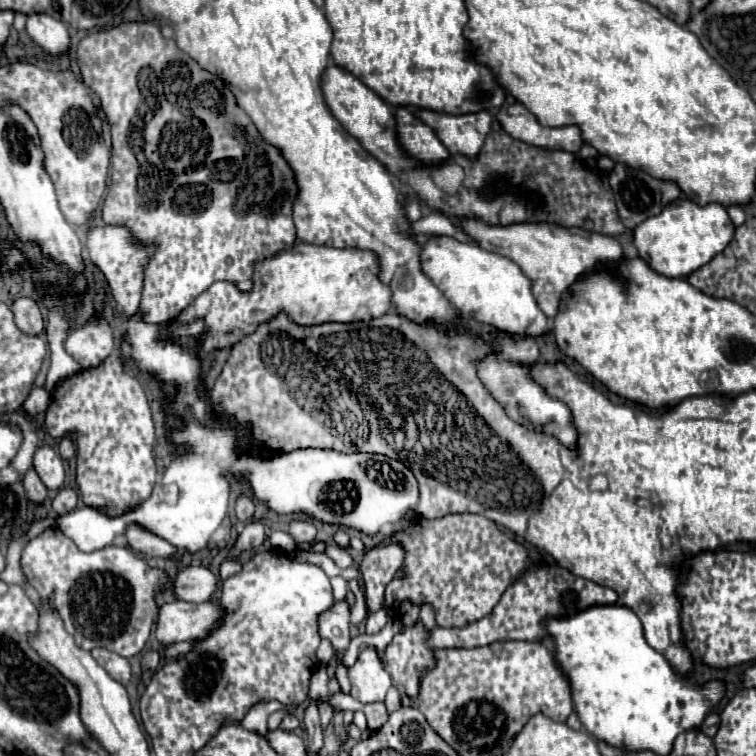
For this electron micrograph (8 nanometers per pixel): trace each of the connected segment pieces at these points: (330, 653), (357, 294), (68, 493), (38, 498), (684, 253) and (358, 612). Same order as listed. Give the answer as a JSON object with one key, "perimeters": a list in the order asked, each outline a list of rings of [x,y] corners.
{"perimeters":[[[[322,640],[322,644],[320,644],[320,648],[318,648],[318,654],[316,654],[316,656],[318,656],[318,660],[320,660],[320,662],[324,662],[324,664],[326,664],[326,662],[330,662],[330,660],[334,658],[334,652],[336,652],[336,650],[334,650],[332,642],[330,642],[330,640]]],[[[298,242],[280,252],[280,256],[256,262],[254,288],[250,294],[242,294],[230,282],[214,282],[214,286],[204,290],[194,304],[178,314],[178,318],[180,322],[206,320],[210,330],[202,342],[204,354],[234,346],[246,334],[252,334],[260,322],[270,322],[280,312],[286,312],[302,326],[372,320],[392,310],[392,290],[388,284],[382,284],[378,274],[380,260],[372,250],[326,248]]],[[[60,488],[52,500],[52,506],[62,516],[62,514],[66,514],[78,506],[78,494],[72,488]]],[[[30,468],[28,474],[26,474],[26,478],[24,478],[24,490],[26,490],[28,500],[34,502],[36,506],[42,506],[44,500],[48,498],[48,490],[42,484],[42,480],[38,478],[38,474],[34,474],[34,468]]],[[[676,200],[670,206],[664,206],[662,214],[636,226],[634,246],[638,256],[658,274],[668,278],[686,278],[720,254],[732,240],[734,230],[736,226],[724,206],[698,206],[692,200]]],[[[360,592],[360,596],[356,596],[356,604],[352,606],[352,624],[358,626],[364,618],[366,618],[366,602],[364,602],[362,592]]]]}

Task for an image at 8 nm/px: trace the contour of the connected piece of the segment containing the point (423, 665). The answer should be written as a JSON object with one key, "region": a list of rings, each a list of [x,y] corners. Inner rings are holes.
{"region":[[[416,624],[394,636],[384,652],[386,670],[406,702],[418,694],[422,670],[434,666],[434,652],[426,646],[426,638],[428,630],[422,624]]]}

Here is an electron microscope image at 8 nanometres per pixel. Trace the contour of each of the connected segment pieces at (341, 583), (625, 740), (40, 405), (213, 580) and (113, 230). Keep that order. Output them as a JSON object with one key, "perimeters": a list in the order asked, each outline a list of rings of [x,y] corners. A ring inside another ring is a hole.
{"perimeters":[[[[332,578],[332,588],[334,588],[334,598],[336,600],[346,600],[348,596],[348,582],[344,578]]],[[[590,606],[568,618],[548,618],[546,632],[554,644],[554,660],[570,682],[582,726],[610,746],[670,754],[674,738],[684,730],[700,728],[708,712],[726,696],[722,680],[710,680],[698,688],[688,686],[646,642],[642,622],[626,606]]],[[[32,388],[30,394],[28,394],[28,398],[26,398],[24,404],[22,404],[22,410],[24,410],[28,416],[36,416],[36,414],[46,412],[48,402],[50,402],[50,394],[48,394],[44,388]]],[[[186,566],[176,572],[172,582],[174,598],[184,602],[206,602],[216,592],[218,578],[204,566]]],[[[102,226],[94,228],[86,234],[86,246],[90,260],[104,272],[112,290],[116,290],[114,298],[120,304],[122,316],[132,316],[138,312],[140,298],[142,298],[142,282],[144,282],[144,268],[148,260],[156,252],[154,244],[140,244],[126,226]]]]}

